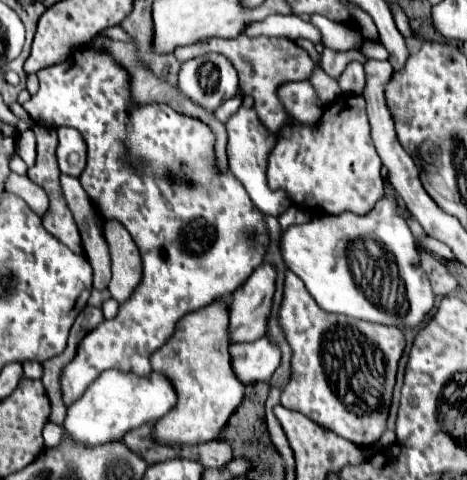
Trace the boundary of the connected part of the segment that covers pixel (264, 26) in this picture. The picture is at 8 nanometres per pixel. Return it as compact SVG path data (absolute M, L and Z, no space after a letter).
M270 15L270 19L244 27L242 35L246 35L246 37L258 37L258 35L288 37L292 41L304 37L304 39L310 39L312 43L322 43L318 29L312 27L310 21L302 21L296 15Z

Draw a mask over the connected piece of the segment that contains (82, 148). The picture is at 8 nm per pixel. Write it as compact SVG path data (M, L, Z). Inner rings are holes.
M60 127L58 131L58 163L62 173L78 177L86 165L86 143L78 131Z

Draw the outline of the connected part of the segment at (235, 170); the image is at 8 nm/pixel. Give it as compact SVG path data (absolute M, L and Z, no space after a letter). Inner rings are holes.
M240 107L228 121L226 121L226 131L228 131L228 145L226 145L226 155L228 155L228 165L232 175L244 185L244 189L248 191L252 203L266 215L282 215L292 201L286 197L284 191L272 191L266 185L266 157L270 153L270 149L276 143L276 135L270 135L266 131L266 127L258 121L256 113L252 109L244 109Z

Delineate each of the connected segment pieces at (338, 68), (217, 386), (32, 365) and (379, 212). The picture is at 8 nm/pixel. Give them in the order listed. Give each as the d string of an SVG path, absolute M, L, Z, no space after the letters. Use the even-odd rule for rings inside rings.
M332 51L332 77L338 79L340 73L344 71L344 67L354 59L360 63L366 61L366 57L360 51Z
M218 299L208 307L184 315L178 321L174 335L160 347L152 357L152 369L166 375L176 389L178 403L156 421L152 429L152 439L158 445L196 445L218 437L220 429L226 425L234 407L240 405L244 395L244 385L236 379L230 367L228 355L228 299Z
M36 361L22 363L22 369L24 369L24 377L28 377L28 379L40 379L40 375L42 375L42 365Z
M390 179L384 181L384 197L376 203L376 207L366 215L354 215L354 213L340 213L340 215L326 215L320 219L314 219L306 225L294 225L280 233L280 253L290 271L294 271L306 285L308 293L314 297L320 309L328 313L340 313L346 317L370 321L370 323L384 323L384 325L398 325L398 327L414 327L420 325L422 319L428 315L428 311L434 307L434 293L430 287L430 281L426 273L420 267L418 261L418 249L412 231L408 229L406 221L396 213L398 201L396 191ZM354 239L374 239L384 247L388 255L392 255L398 277L404 281L408 309L406 311L388 311L386 307L374 305L356 285L354 275L350 271L348 263L348 247Z

